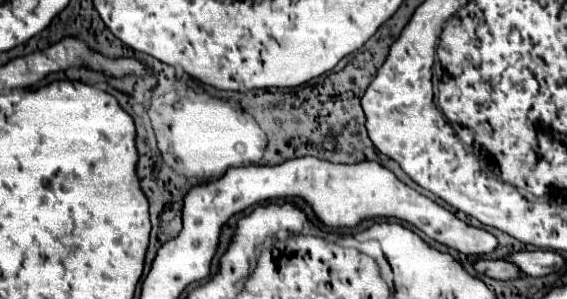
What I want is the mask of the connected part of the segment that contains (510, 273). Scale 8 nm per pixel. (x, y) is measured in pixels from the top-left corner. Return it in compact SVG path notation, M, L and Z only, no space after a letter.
M479 259L475 263L475 269L491 279L503 279L503 281L519 279L523 275L523 271L517 265L511 265L509 261L503 259Z

